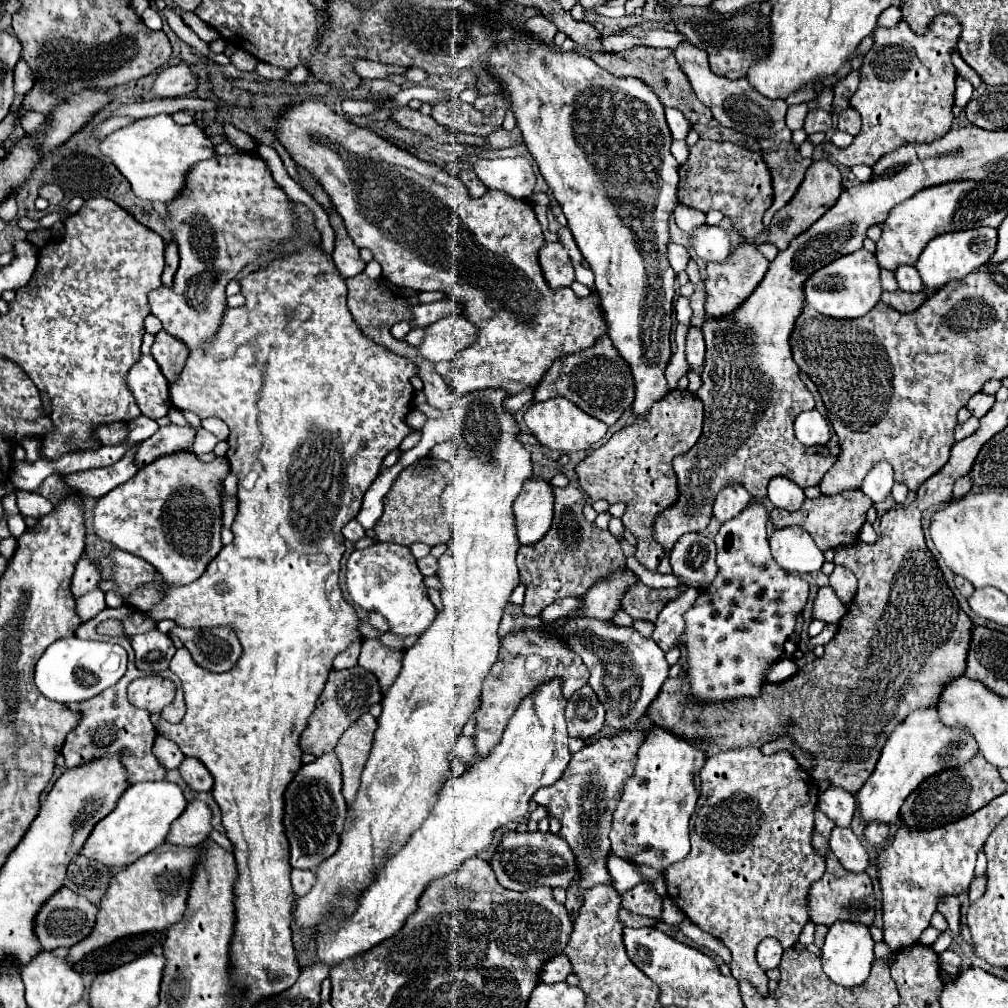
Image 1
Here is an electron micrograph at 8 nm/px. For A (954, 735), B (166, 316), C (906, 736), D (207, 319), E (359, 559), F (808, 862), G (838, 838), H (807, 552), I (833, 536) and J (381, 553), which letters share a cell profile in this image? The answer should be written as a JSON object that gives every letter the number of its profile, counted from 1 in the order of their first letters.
{"A":1,"B":2,"C":1,"D":2,"E":3,"F":4,"G":5,"H":6,"I":7,"J":3}

